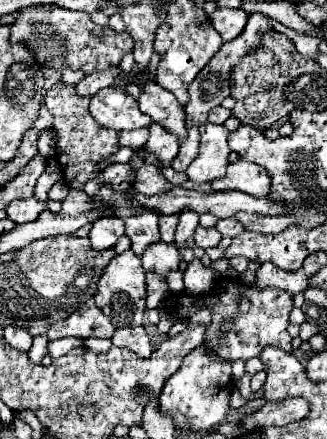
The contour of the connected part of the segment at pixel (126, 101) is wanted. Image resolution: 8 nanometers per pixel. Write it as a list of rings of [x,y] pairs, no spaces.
[[[105,87],[91,97],[91,115],[101,127],[115,131],[149,127],[153,121],[139,111],[137,101],[121,87]]]

